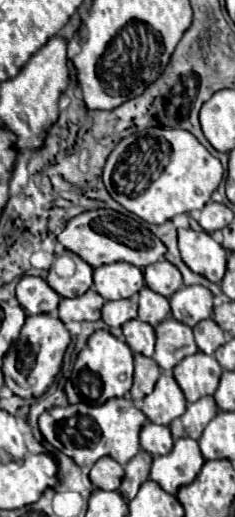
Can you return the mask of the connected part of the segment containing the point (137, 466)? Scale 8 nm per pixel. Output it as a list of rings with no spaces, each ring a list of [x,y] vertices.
[[[139,451],[127,465],[125,465],[125,477],[123,477],[123,483],[119,487],[119,491],[131,501],[141,483],[145,483],[149,479],[149,469],[151,469],[151,461],[153,457],[147,453],[147,451]]]

